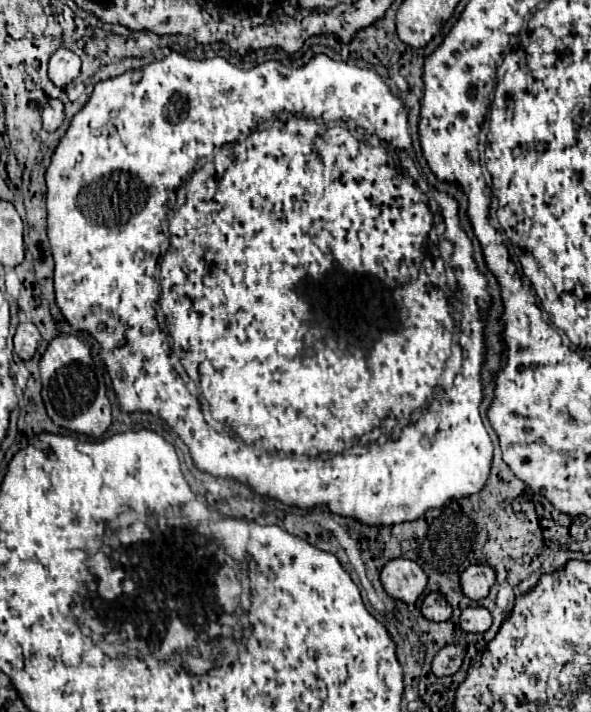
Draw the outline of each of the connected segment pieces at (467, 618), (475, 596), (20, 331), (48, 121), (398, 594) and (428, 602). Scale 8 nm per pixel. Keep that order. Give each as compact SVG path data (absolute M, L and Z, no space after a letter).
M468 607L462 611L460 627L468 633L484 633L492 625L492 615L486 607Z
M472 565L460 575L462 591L472 601L488 597L488 591L494 583L496 583L496 571L490 565Z
M24 321L24 323L20 323L20 325L16 327L16 335L14 335L14 351L18 353L20 359L28 361L28 359L36 353L38 341L40 341L40 331L36 329L34 323Z
M50 99L42 109L42 123L46 131L56 131L64 121L64 105L58 99Z
M410 559L388 561L380 573L380 579L386 593L404 603L414 603L428 583L428 575L422 571L422 567Z
M430 593L422 603L422 615L430 621L448 621L452 617L452 607L440 593Z

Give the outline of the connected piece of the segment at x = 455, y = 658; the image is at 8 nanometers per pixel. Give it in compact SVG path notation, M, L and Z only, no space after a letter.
M446 645L438 651L438 655L434 657L432 663L432 671L438 677L444 675L454 675L460 667L462 667L462 659L464 659L464 651L460 645Z

